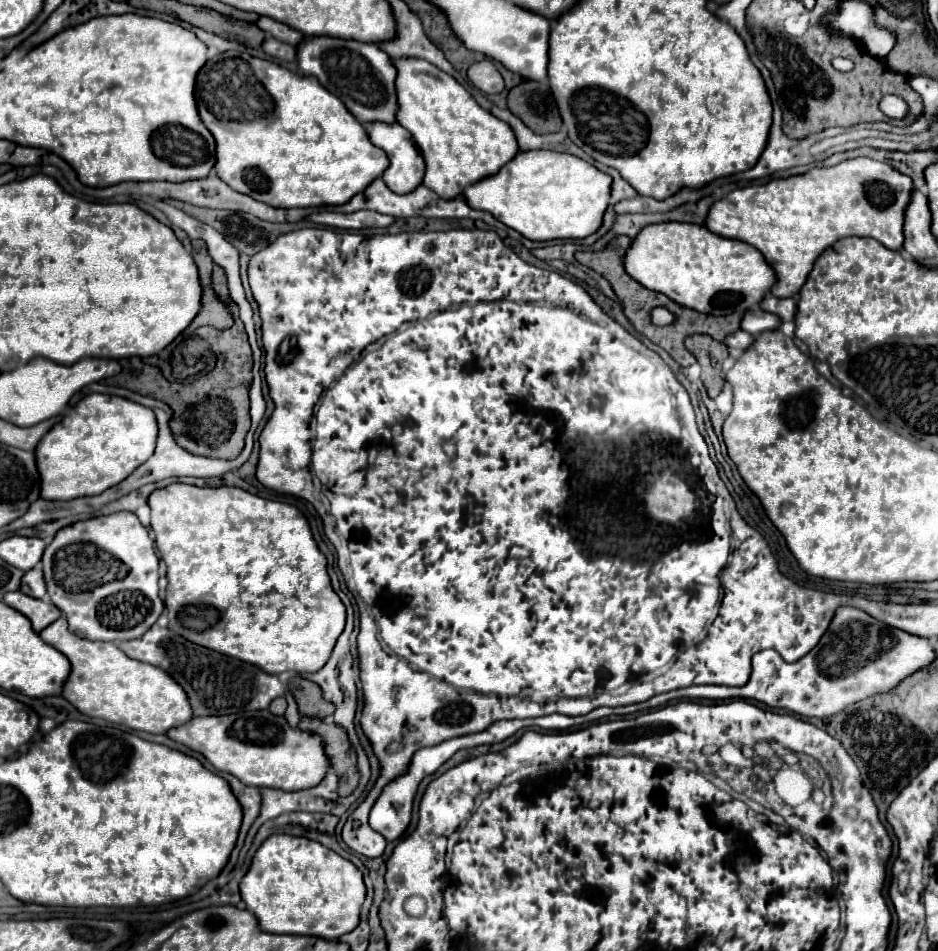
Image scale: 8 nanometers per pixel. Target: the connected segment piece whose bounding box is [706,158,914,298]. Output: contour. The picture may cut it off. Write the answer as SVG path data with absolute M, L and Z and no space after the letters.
M854 158L828 168L814 166L800 176L778 178L760 186L732 190L722 200L710 206L706 216L706 228L718 236L748 242L750 246L754 246L776 274L776 284L770 288L770 292L776 298L794 298L804 286L806 276L812 270L814 260L820 256L820 252L842 236L868 236L876 238L890 250L900 250L904 244L904 210L910 202L912 188L914 186L910 176L894 170L892 166L870 158Z

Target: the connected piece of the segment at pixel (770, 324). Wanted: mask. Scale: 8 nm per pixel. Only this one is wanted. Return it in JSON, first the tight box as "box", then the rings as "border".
{"box":[740,308,780,336],"border":[[[760,308],[746,310],[746,314],[742,316],[742,322],[740,322],[740,328],[752,336],[758,336],[764,330],[776,330],[778,326],[780,326],[780,320],[776,320],[776,314],[764,312]]]}

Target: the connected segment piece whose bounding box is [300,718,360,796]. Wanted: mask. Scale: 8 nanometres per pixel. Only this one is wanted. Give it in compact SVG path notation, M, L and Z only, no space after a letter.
M302 718L300 730L318 734L324 742L324 752L330 760L330 768L338 776L338 796L348 796L358 786L358 770L356 770L356 754L348 742L348 736L340 726L326 724L320 718Z

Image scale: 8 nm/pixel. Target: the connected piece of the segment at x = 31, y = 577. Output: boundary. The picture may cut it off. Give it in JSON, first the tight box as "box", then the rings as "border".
{"box":[22,568,46,598],"border":[[[32,568],[24,574],[22,592],[32,596],[32,598],[44,598],[46,596],[46,582],[44,582],[44,574],[40,568]]]}

